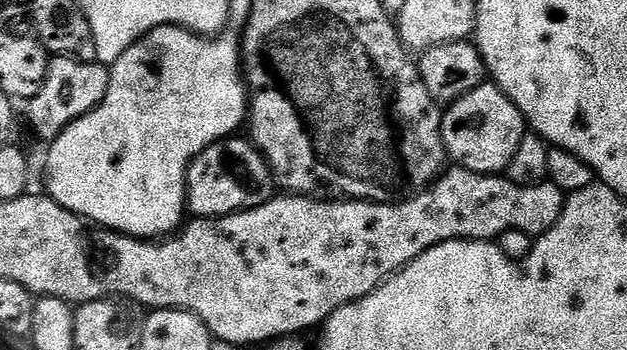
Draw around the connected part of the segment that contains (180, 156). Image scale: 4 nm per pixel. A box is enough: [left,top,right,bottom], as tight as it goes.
[45,25,248,239]

